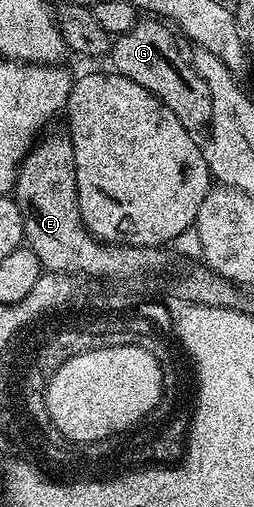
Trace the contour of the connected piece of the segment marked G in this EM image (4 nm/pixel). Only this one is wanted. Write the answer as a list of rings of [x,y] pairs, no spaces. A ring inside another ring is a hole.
[[[138,21],[127,33],[116,35],[111,46],[112,69],[127,80],[135,80],[135,84],[139,84],[139,88],[147,88],[147,92],[154,94],[167,108],[171,108],[171,112],[175,112],[175,120],[179,120],[179,124],[183,124],[183,128],[187,128],[190,132],[204,131],[213,121],[211,92],[207,92],[207,84],[203,80],[203,76],[199,76],[199,72],[195,72],[192,61],[187,54],[181,51],[181,46],[177,43],[178,35],[164,21],[149,21],[153,22]]]

